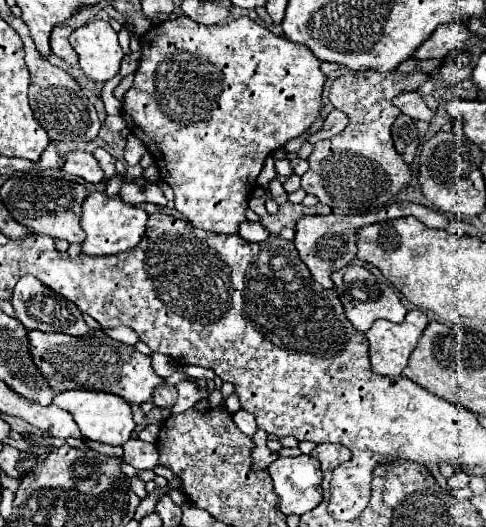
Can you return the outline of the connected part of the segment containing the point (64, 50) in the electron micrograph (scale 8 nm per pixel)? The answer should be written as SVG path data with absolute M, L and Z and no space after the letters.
M57 25L57 27L53 29L53 33L51 33L51 49L53 49L53 53L55 53L59 59L67 61L69 65L77 65L75 51L73 51L73 47L71 47L71 43L69 43L71 31L73 31L71 27Z

